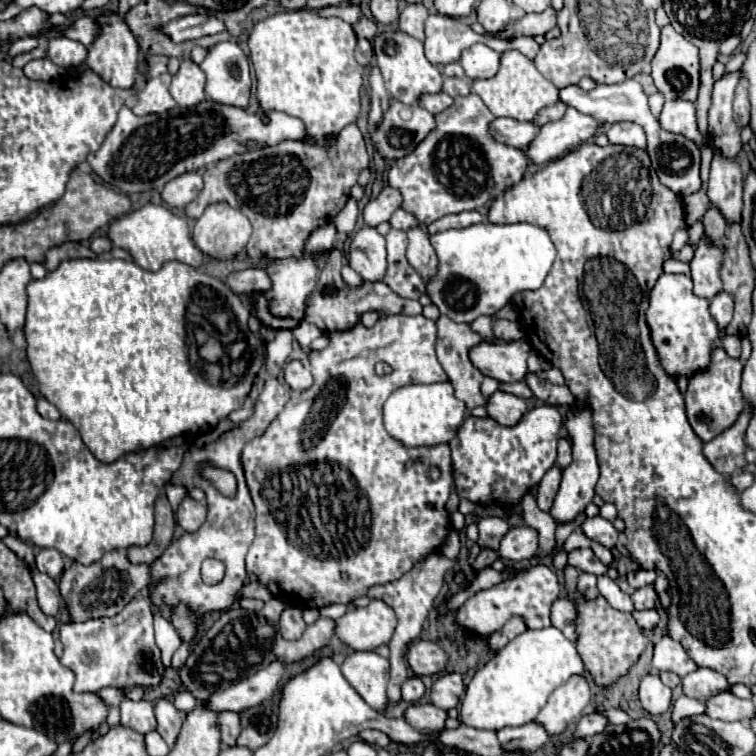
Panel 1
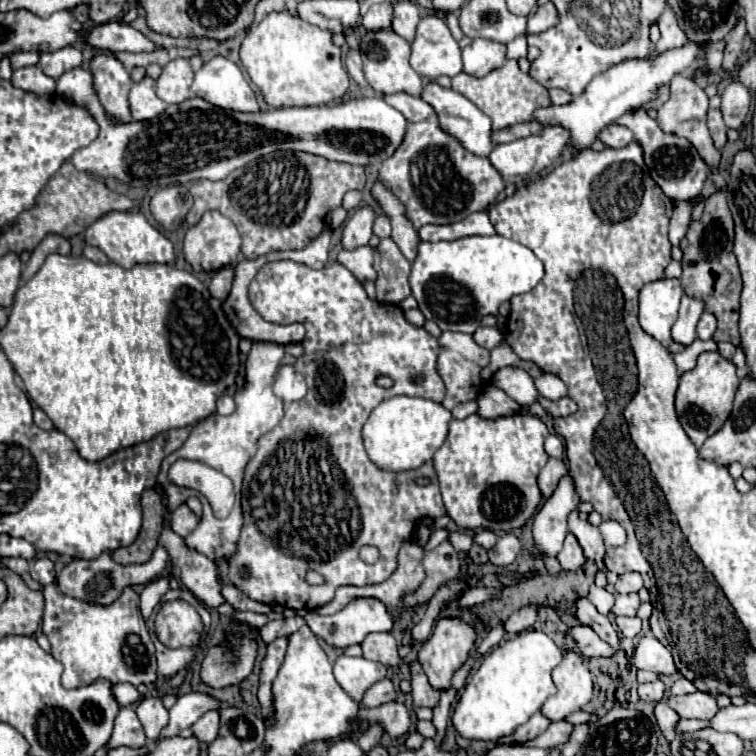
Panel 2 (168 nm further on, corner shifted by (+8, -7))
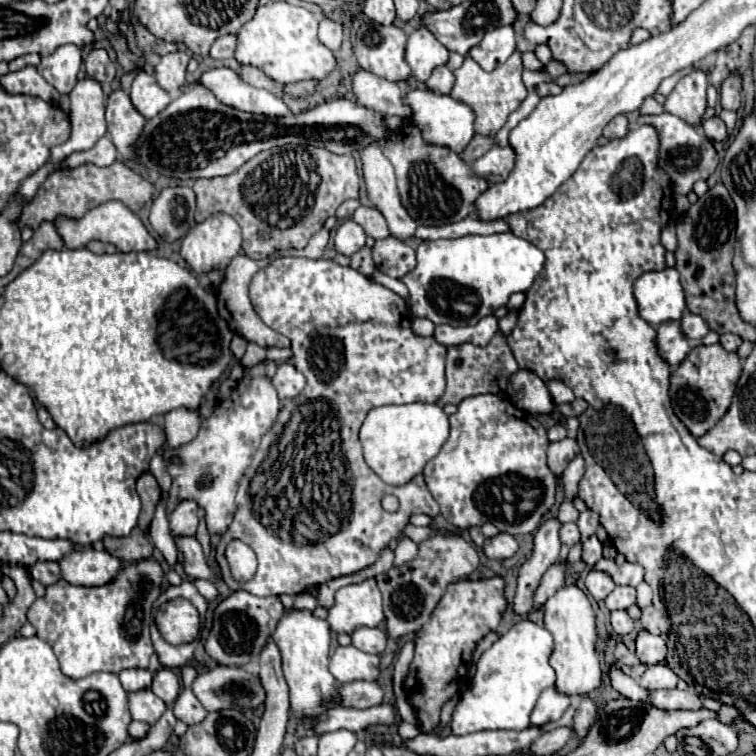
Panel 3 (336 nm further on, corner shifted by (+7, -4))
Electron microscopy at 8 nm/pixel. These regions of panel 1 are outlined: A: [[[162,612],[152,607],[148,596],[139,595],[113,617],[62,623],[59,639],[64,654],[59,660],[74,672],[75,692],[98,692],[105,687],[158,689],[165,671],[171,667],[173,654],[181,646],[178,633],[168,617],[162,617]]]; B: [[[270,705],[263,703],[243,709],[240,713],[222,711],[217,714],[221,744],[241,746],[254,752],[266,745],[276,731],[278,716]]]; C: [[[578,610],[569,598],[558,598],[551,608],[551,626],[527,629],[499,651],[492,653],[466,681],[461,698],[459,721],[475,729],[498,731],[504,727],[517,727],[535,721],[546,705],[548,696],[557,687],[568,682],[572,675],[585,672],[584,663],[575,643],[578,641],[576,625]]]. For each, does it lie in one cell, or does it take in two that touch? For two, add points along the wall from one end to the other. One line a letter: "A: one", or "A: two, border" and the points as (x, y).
A: two, border (153, 607), (152, 625), (154, 639), (159, 649), (162, 663), (166, 668)
B: two, border (239, 713), (240, 730), (235, 738), (236, 745)
C: two, border (551, 626), (555, 626), (574, 643)

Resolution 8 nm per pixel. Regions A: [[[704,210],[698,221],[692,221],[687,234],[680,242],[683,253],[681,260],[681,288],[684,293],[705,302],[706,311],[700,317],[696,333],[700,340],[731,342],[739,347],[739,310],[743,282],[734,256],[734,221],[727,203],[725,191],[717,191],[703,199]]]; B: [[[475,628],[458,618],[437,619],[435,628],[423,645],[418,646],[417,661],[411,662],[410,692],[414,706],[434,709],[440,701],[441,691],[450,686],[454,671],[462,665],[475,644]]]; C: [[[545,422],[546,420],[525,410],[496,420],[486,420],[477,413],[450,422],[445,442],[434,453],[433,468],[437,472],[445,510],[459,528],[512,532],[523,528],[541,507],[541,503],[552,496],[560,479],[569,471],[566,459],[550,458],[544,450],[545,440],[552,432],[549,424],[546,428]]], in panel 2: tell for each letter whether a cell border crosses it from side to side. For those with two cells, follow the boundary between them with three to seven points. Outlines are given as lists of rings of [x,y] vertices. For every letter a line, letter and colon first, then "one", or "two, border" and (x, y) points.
A: two, border (706, 311), (709, 311), (716, 320), (713, 338)
B: two, border (418, 660), (427, 679), (441, 690)
C: two, border (549, 457), (539, 469), (536, 477), (537, 486), (543, 500)

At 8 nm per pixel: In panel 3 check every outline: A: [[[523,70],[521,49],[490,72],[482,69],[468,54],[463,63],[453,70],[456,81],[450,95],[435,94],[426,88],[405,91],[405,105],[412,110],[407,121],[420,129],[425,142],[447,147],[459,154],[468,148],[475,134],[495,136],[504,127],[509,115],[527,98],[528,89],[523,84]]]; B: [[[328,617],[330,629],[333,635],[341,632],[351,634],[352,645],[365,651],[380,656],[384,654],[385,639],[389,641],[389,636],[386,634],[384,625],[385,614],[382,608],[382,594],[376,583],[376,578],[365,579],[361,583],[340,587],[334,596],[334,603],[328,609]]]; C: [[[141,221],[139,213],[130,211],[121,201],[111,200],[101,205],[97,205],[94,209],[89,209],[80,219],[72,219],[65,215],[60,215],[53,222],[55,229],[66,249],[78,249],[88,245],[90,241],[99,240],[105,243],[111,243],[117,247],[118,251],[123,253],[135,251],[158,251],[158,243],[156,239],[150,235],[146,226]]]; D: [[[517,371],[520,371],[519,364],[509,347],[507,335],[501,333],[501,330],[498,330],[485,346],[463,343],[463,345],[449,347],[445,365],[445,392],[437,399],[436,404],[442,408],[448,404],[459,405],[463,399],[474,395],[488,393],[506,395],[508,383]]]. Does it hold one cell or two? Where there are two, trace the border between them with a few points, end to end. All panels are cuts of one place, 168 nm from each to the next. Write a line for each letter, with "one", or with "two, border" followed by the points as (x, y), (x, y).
A: two, border (449, 95), (463, 102), (475, 114), (474, 129), (476, 133)
B: two, border (382, 627), (379, 625), (358, 626), (351, 634)
C: one
D: one

